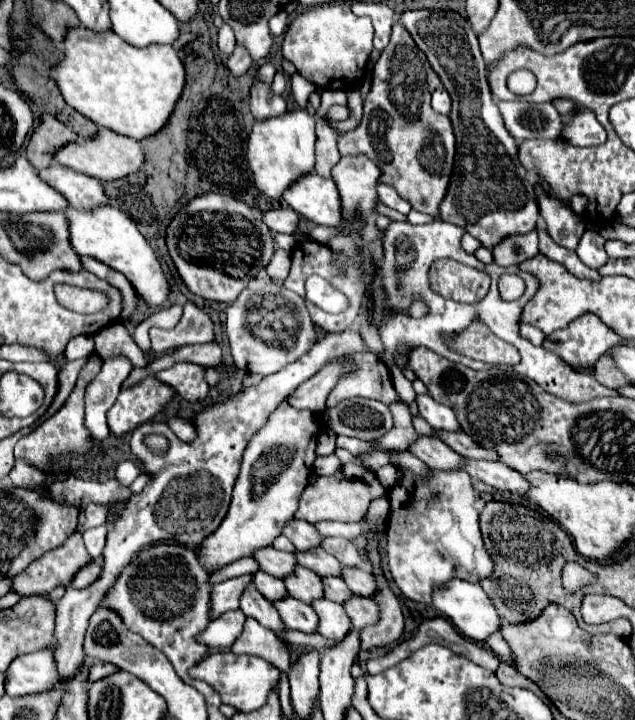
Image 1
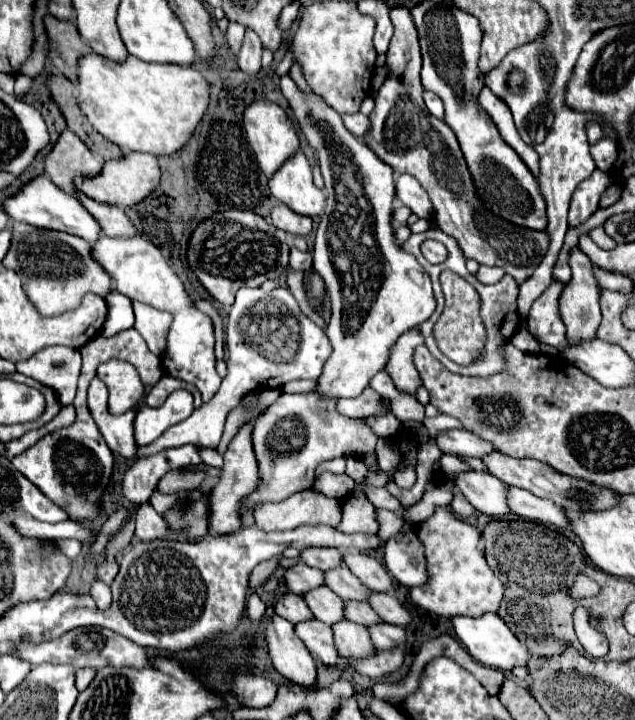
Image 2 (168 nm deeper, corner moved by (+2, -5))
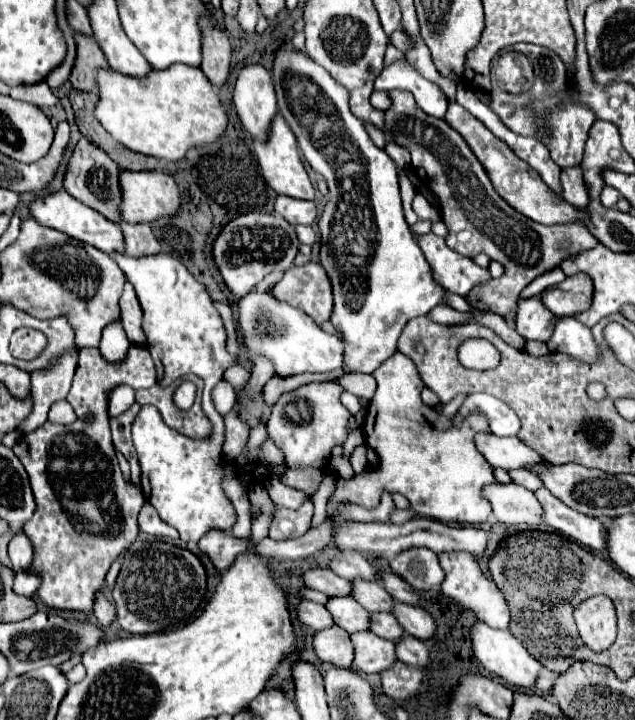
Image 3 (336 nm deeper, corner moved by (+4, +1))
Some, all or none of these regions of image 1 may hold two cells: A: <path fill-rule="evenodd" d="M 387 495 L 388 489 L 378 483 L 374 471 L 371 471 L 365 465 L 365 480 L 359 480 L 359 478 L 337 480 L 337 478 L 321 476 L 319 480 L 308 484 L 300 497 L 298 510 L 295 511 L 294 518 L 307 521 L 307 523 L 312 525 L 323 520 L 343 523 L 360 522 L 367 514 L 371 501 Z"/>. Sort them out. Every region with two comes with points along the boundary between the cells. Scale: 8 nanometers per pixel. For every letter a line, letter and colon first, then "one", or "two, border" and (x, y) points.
A: one

